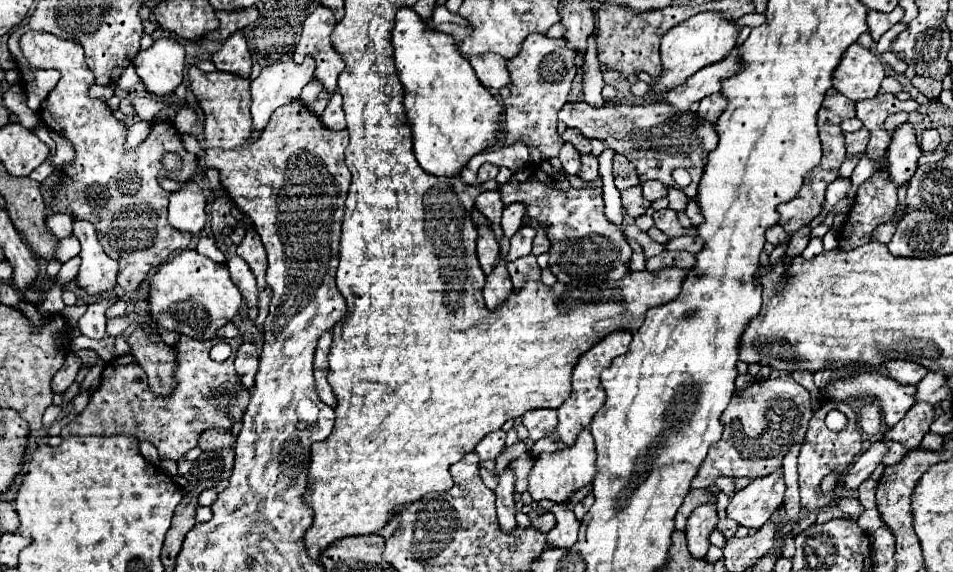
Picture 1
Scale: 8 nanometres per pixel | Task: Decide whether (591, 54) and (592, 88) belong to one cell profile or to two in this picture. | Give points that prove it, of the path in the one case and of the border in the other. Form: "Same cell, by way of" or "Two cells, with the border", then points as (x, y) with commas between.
Same cell, by way of (591, 71)

